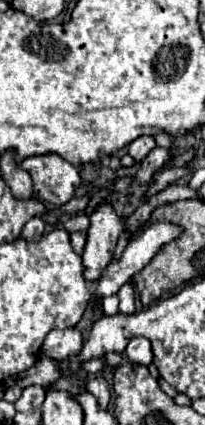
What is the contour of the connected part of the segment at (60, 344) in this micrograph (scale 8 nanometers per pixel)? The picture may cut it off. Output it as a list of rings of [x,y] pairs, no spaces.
[[[78,328],[52,330],[46,336],[42,352],[48,358],[54,358],[54,360],[64,360],[64,358],[70,358],[70,356],[78,356],[82,352],[82,334],[80,334],[80,330]]]

